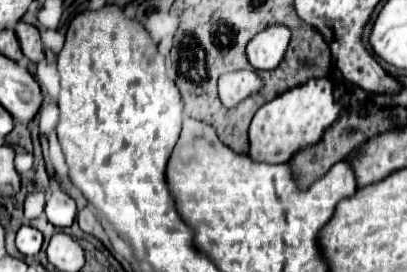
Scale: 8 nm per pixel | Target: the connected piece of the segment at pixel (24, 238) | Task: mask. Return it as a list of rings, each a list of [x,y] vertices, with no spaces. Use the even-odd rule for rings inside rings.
[[[23,225],[19,231],[17,231],[17,249],[23,253],[23,255],[37,255],[41,251],[41,245],[43,245],[43,233],[29,227],[29,225]]]

